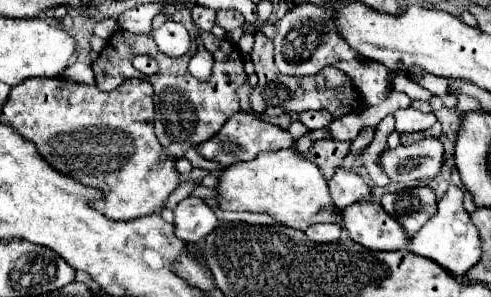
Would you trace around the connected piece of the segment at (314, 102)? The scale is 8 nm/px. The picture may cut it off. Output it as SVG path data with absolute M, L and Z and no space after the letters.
M257 32L255 46L251 50L251 60L255 64L255 74L259 76L259 84L253 88L249 102L251 112L259 116L281 116L281 114L299 114L303 110L321 110L327 108L335 116L345 116L355 112L361 106L359 92L343 72L335 72L335 68L327 68L327 72L319 72L319 76L285 76L279 74L273 64L273 42Z

